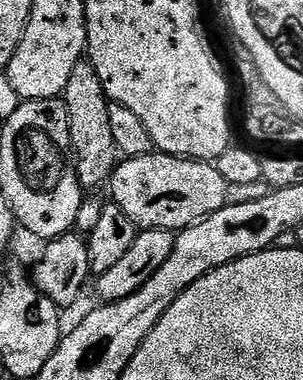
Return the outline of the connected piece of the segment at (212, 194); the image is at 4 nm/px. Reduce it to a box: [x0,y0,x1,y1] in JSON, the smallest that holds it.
[110,153,228,233]

